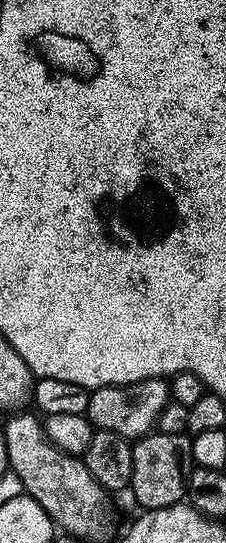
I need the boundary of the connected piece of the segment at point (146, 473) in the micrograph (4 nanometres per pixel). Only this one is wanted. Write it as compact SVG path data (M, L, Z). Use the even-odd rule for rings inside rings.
M149 432L132 442L134 472L130 494L144 510L157 510L183 503L188 485L192 443L184 434Z

